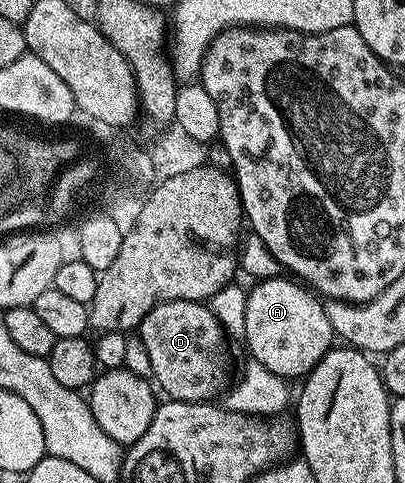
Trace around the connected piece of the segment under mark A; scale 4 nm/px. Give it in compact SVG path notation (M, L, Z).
M285 278L263 279L248 288L243 340L256 362L281 379L294 381L312 371L334 346L335 336L331 321L327 321L324 302L308 286Z

